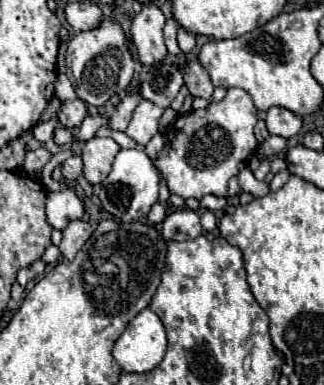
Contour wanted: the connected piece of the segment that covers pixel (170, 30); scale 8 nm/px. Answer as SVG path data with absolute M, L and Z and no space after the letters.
M173 18L167 19L163 28L164 41L168 53L178 55L181 50L177 43L177 29L178 25Z

